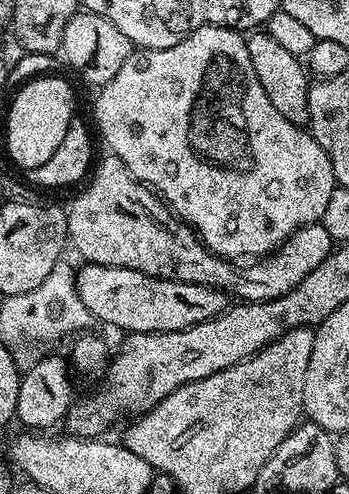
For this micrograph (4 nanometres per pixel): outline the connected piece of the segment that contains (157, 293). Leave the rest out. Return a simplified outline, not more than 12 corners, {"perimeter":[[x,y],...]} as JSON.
{"perimeter":[[86,264],[74,275],[91,319],[121,332],[192,328],[224,290]]}

